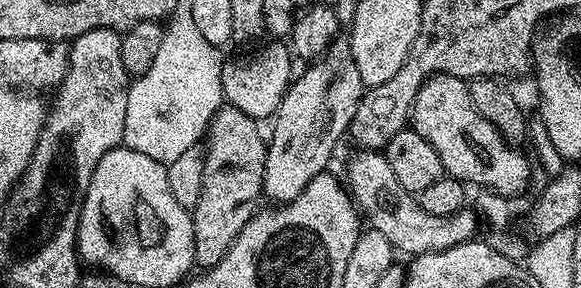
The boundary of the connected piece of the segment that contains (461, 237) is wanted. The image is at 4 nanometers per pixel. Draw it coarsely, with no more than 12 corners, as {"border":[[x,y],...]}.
{"border":[[359,149],[345,185],[393,249],[445,251],[476,236],[476,214],[429,215],[386,152]]}

